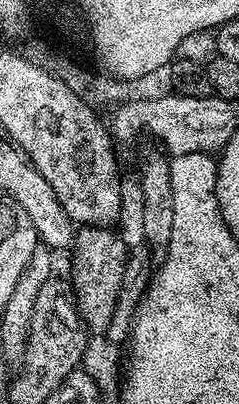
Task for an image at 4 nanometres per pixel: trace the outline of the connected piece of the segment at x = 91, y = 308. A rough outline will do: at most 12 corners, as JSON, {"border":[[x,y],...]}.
{"border":[[77,228],[68,282],[91,336],[105,336],[128,243]]}

